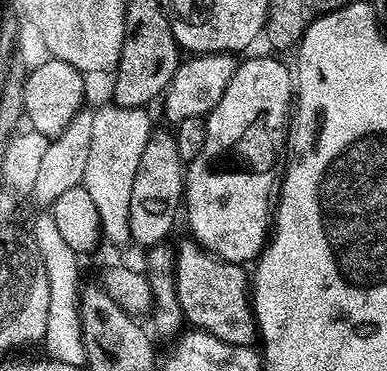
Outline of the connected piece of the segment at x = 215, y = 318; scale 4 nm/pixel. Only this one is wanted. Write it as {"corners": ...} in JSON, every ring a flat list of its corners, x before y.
{"corners":[[188,240,177,246,175,255,175,287,177,288,177,300,184,319,194,329,204,330,207,334,217,336,234,346,251,346,257,338,255,325,255,311,251,305,249,293,249,274,242,265,237,262,227,262,215,254,208,254,198,242]]}

